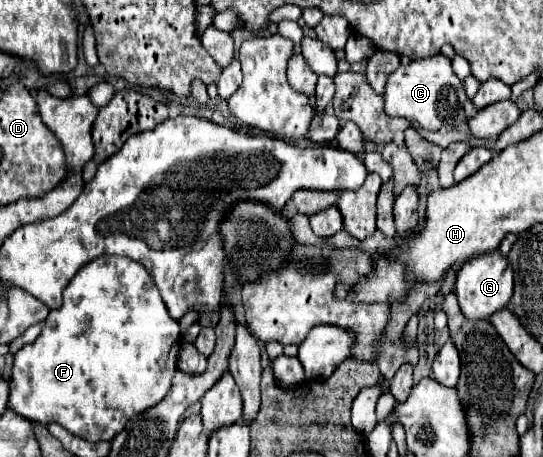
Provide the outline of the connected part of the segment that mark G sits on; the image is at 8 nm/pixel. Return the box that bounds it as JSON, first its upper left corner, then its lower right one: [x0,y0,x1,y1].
[454,251,512,323]

